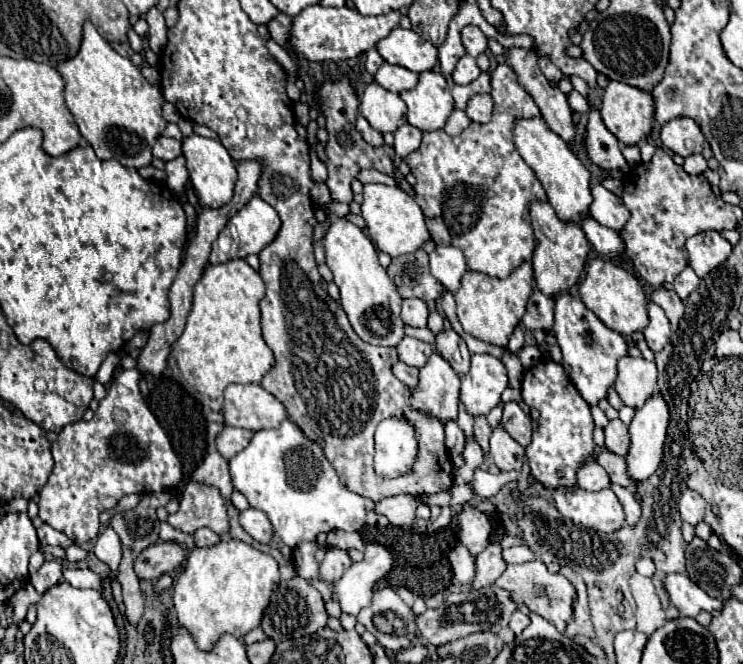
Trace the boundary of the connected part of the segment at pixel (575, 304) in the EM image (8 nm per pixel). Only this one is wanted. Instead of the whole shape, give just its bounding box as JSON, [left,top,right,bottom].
[555,293,635,405]

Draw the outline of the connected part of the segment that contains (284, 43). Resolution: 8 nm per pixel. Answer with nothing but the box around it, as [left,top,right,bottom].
[269,13,291,53]

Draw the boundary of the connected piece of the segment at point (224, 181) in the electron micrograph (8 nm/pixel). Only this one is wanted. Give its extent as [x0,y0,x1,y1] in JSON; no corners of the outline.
[183,135,237,209]

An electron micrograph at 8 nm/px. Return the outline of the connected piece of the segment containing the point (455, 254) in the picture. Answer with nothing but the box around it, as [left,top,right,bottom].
[429,245,467,293]

